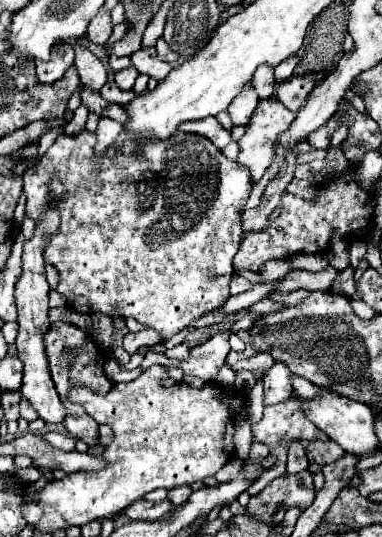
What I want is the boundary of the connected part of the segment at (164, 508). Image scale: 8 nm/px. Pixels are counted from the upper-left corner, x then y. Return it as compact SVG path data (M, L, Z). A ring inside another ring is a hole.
M145 499L135 501L133 505L129 505L123 515L127 515L129 519L143 519L143 521L155 521L165 517L171 511L171 501L159 501L159 503L151 503Z

